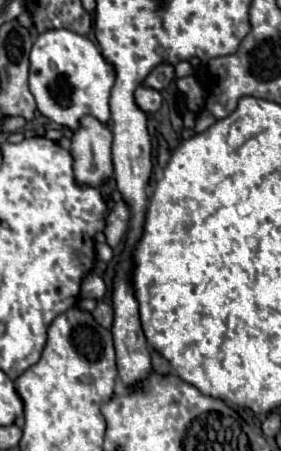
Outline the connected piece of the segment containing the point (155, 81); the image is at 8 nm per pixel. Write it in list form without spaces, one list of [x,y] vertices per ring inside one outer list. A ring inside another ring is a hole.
[[[158,64],[146,78],[146,86],[156,88],[156,90],[164,90],[170,80],[174,78],[174,66],[172,64]]]

